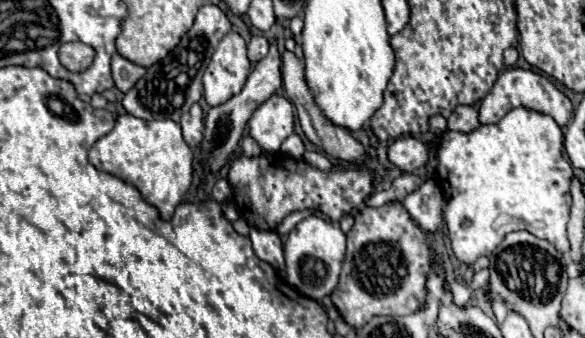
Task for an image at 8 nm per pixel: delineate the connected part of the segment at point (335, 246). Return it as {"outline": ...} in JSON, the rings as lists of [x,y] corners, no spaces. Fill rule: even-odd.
{"outline":[[[314,215],[303,219],[288,234],[284,243],[286,278],[290,286],[294,286],[306,298],[322,300],[338,284],[338,274],[344,262],[344,252],[346,252],[346,236],[340,228],[332,228],[328,222]]]}

